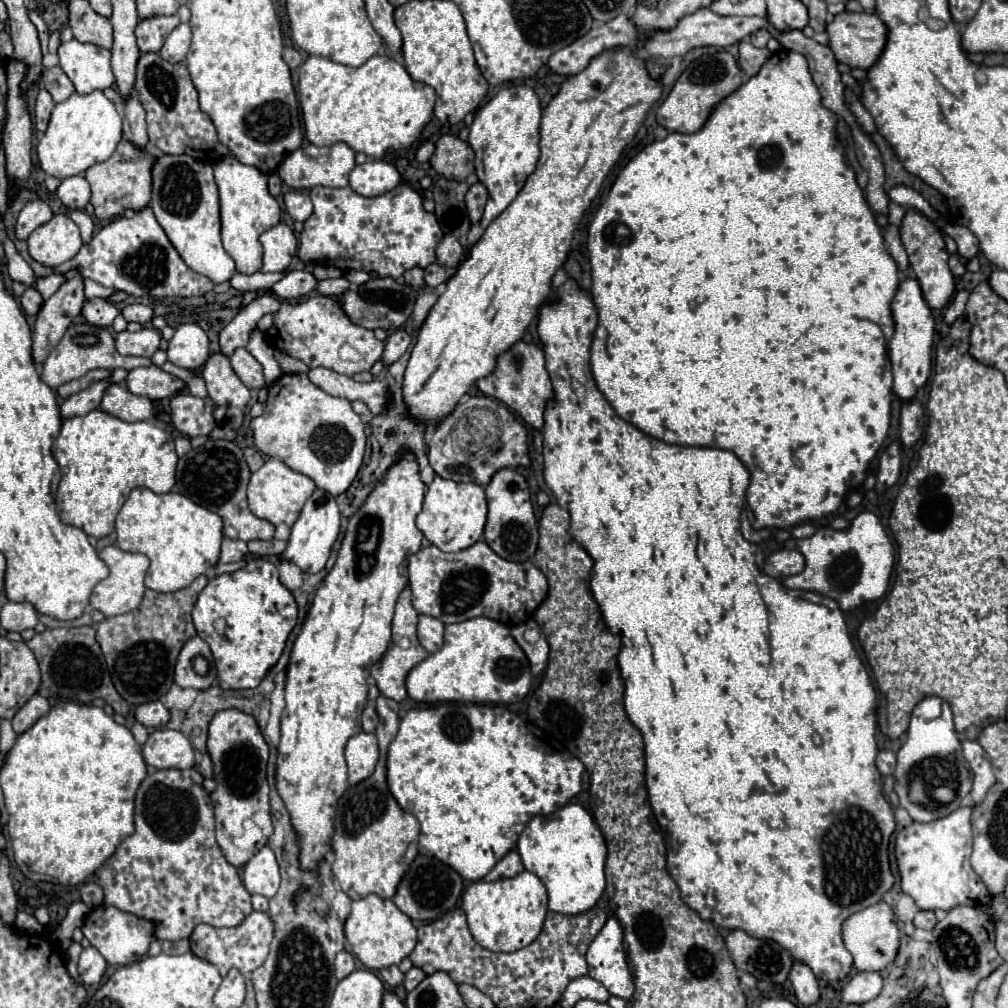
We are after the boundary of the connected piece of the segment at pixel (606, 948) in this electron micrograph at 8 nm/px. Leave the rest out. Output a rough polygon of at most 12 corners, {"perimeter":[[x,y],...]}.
{"perimeter":[[607,919],[587,949],[589,977],[625,1001],[635,987],[623,929]]}

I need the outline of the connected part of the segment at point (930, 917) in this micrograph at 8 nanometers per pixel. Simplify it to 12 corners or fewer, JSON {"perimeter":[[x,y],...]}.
{"perimeter":[[919,911],[915,927],[933,929],[937,925],[933,911]]}

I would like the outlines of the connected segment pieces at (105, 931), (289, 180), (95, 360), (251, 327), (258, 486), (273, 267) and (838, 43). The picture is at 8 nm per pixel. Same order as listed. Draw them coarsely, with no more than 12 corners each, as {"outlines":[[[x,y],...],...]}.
{"outlines":[[[101,905],[81,931],[113,965],[145,957],[153,923]],[[307,145],[277,173],[291,189],[347,187],[355,153]],[[75,323],[45,359],[51,389],[91,369],[151,365],[119,355],[107,329]],[[267,291],[219,333],[227,357],[247,347],[263,315],[281,303]],[[279,459],[253,473],[249,509],[297,521],[317,485]],[[279,223],[259,237],[263,273],[287,271],[297,253],[293,229]],[[841,13],[827,25],[837,61],[869,71],[887,25],[877,15]]]}

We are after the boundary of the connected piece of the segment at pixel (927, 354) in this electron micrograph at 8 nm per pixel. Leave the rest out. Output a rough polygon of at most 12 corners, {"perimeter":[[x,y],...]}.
{"perimeter":[[901,281],[891,313],[893,391],[911,399],[931,373],[935,321],[919,283]]}

